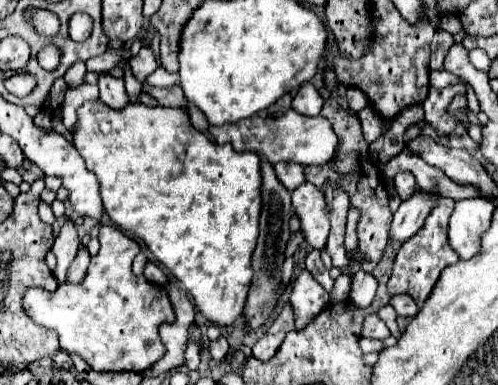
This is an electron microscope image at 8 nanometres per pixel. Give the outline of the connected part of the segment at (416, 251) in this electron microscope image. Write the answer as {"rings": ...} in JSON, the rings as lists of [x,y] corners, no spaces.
{"rings":[[[437,197],[437,205],[427,215],[423,227],[405,243],[405,249],[401,249],[401,253],[397,253],[391,277],[387,282],[387,288],[391,295],[407,293],[421,307],[423,301],[427,299],[427,295],[431,293],[433,285],[437,283],[441,269],[459,261],[457,253],[453,251],[453,247],[447,241],[447,223],[449,223],[449,217],[453,213],[453,207],[455,207],[453,199]]]}

